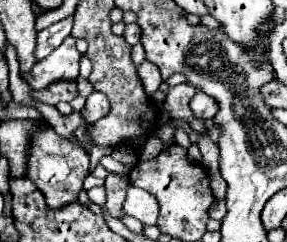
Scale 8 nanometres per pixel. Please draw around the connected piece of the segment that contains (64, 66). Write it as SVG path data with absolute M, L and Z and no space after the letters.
M67 36L63 40L63 44L53 50L53 54L49 54L45 60L37 62L31 70L29 76L23 76L23 80L33 88L33 90L41 90L47 88L51 82L55 80L73 80L79 76L79 52L75 48L75 38Z

